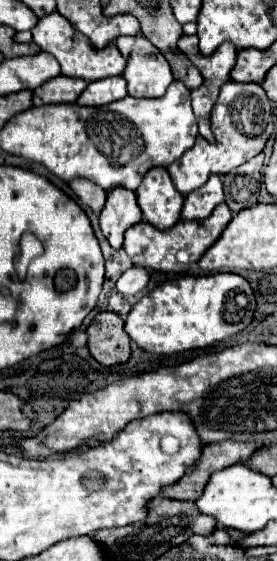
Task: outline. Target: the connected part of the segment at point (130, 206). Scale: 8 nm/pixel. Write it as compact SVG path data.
M115 188L113 192L107 194L107 202L105 208L101 210L99 224L107 242L115 250L119 250L123 246L125 230L141 222L141 218L143 216L135 192L129 192L127 188Z

